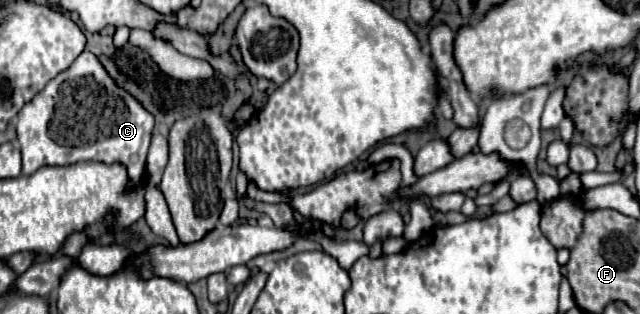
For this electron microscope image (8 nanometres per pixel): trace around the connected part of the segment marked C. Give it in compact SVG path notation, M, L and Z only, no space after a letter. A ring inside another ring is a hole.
M83 50L65 72L59 72L17 114L17 140L21 144L23 174L33 174L41 166L119 162L129 174L127 188L137 188L145 178L153 126L153 114L109 76L93 52Z

